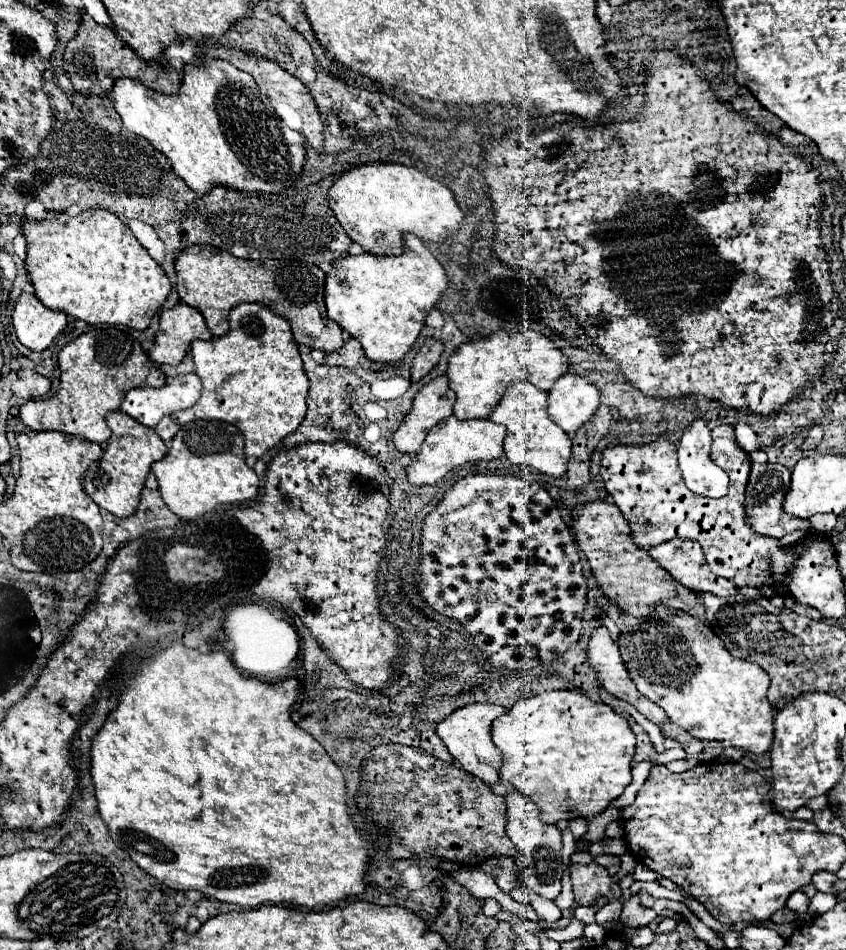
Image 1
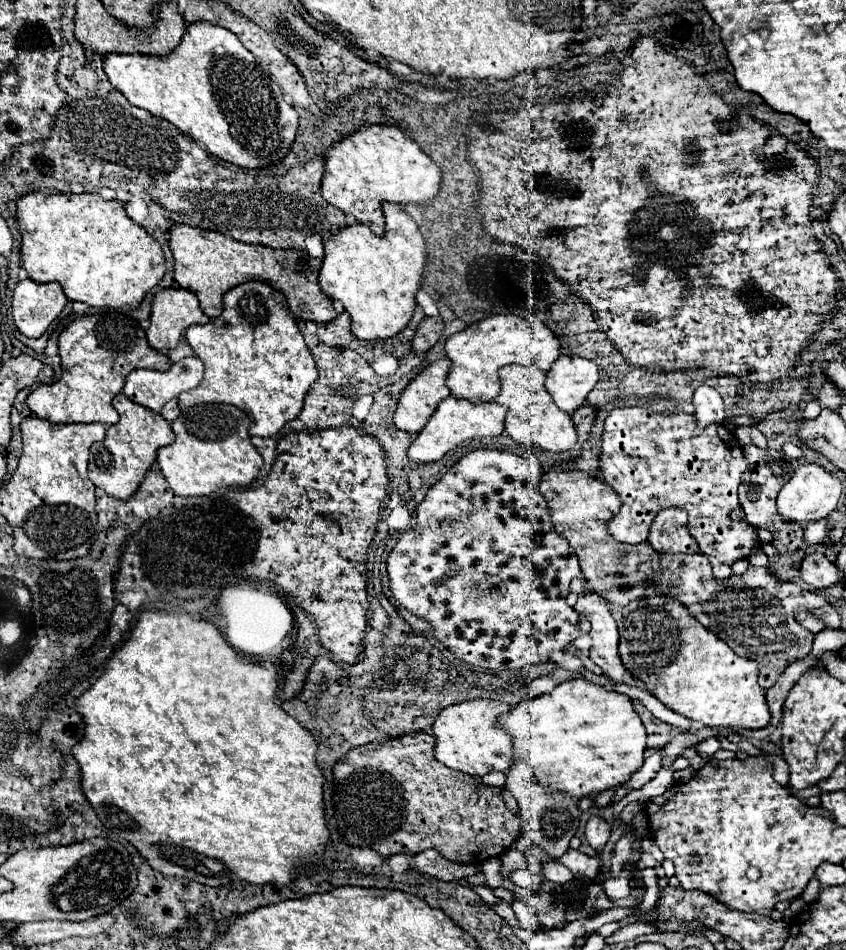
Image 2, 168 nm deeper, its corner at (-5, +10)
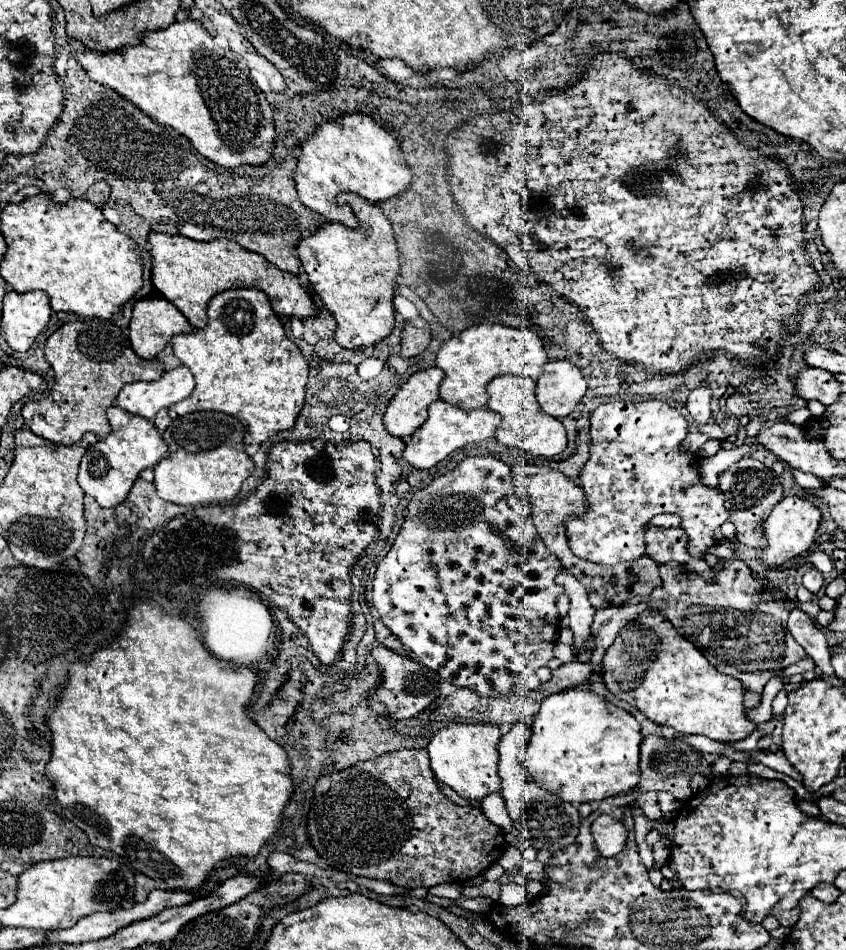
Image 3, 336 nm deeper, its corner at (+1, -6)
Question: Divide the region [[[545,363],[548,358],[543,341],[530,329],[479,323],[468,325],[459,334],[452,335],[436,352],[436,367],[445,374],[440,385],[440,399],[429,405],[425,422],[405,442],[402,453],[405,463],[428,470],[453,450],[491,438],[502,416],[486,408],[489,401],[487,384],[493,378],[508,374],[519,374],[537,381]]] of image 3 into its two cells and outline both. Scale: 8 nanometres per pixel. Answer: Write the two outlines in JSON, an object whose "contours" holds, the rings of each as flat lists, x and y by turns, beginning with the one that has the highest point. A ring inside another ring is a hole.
{"contours":[[[499,323,468,325,459,334,448,338,436,352,436,367,445,374,439,397,462,410,481,409,489,401,486,387,493,378,519,374,537,381,545,363,548,358,543,341,533,330]],[[437,399,429,405,427,412,425,422,405,442,406,446,402,453,405,463,420,470,435,467,437,462,447,458,447,454,451,454,457,448,463,448,465,444,475,444,475,442,491,438,502,419,498,412,493,412,486,407,477,410,462,410,442,399]]]}

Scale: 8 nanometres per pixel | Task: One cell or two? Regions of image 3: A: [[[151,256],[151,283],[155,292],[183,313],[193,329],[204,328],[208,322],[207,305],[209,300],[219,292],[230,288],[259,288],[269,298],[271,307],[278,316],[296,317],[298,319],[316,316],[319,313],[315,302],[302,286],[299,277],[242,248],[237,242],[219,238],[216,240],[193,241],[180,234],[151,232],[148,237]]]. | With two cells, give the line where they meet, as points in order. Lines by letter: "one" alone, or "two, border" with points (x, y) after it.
A: one

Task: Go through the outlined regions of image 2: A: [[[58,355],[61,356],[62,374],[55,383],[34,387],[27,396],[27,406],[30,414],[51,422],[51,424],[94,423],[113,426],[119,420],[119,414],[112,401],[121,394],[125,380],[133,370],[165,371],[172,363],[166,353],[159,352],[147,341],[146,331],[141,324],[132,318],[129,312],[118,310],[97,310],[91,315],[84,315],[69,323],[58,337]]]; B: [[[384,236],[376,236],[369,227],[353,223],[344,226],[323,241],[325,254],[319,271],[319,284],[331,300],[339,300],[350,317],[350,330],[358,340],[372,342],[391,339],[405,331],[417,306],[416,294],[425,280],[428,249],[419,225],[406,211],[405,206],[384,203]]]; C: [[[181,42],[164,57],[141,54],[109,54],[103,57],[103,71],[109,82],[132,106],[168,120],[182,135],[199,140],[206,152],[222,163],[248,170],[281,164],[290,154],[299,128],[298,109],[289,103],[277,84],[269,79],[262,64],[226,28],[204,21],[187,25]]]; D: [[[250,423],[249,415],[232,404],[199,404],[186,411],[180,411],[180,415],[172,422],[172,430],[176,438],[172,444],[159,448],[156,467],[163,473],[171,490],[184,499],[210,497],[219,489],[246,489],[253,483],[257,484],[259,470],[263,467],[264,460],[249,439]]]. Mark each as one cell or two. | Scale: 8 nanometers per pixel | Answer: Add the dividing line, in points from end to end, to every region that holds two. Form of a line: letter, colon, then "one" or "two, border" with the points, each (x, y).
A: one
B: one
C: one
D: one

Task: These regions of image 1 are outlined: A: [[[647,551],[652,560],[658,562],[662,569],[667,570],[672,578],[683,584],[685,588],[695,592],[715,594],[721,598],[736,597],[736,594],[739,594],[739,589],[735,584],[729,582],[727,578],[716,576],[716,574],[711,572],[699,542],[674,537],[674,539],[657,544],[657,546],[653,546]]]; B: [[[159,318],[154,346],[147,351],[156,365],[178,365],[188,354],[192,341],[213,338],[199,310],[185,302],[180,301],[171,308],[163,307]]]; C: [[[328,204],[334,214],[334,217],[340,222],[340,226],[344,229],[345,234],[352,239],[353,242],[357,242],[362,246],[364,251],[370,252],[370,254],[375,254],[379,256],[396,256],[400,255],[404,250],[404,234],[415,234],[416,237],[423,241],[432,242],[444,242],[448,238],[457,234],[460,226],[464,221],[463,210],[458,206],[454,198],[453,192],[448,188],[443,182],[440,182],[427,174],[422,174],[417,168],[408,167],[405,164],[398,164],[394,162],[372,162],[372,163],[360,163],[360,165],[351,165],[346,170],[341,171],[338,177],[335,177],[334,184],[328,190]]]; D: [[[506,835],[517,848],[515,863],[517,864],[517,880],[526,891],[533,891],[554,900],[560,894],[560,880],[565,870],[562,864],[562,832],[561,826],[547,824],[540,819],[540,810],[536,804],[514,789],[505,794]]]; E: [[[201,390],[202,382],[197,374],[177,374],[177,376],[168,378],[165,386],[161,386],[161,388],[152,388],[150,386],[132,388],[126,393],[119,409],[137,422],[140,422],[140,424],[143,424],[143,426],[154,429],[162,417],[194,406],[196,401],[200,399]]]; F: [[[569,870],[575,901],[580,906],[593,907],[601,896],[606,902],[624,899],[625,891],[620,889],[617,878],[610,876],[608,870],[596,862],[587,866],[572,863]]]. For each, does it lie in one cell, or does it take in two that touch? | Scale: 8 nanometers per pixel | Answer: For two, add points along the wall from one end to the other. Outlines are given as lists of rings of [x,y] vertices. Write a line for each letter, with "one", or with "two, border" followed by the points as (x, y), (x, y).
A: one
B: one
C: one
D: one
E: one
F: one

